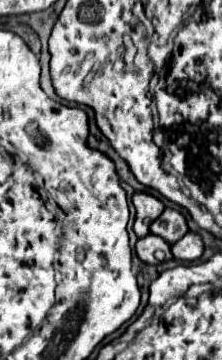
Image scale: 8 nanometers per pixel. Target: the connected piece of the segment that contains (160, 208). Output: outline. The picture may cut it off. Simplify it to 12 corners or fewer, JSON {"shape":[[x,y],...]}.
{"shape":[[144,192],[132,196],[134,232],[144,238],[164,204]]}

